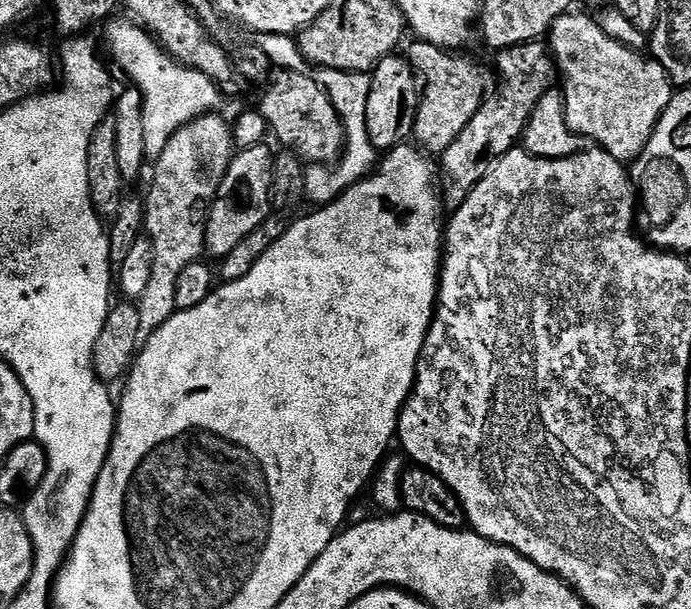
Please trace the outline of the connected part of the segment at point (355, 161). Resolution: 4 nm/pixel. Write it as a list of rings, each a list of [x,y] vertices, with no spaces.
[[[329,68],[319,69],[316,74],[319,84],[327,90],[336,113],[344,121],[345,149],[340,159],[334,164],[311,164],[305,169],[305,199],[314,206],[331,204],[348,188],[358,181],[367,179],[376,170],[380,154],[370,142],[366,128],[366,105],[370,94],[371,75],[360,72],[334,71]]]

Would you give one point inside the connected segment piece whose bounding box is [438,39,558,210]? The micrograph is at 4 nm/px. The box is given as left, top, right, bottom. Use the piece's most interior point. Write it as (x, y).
(529, 68)

